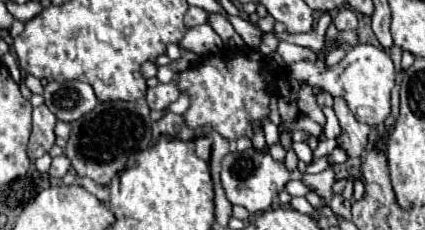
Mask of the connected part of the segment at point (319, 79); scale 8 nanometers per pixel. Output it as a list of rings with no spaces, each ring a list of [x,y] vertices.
[[[356,45],[350,47],[346,57],[336,63],[334,67],[326,69],[322,61],[298,61],[288,65],[288,73],[298,79],[300,83],[308,83],[308,85],[316,85],[328,93],[332,93],[334,97],[344,97],[350,111],[356,115],[356,119],[360,123],[366,123],[370,127],[380,127],[384,123],[384,119],[390,113],[390,91],[396,83],[396,67],[394,61],[390,59],[390,55],[374,45]]]

